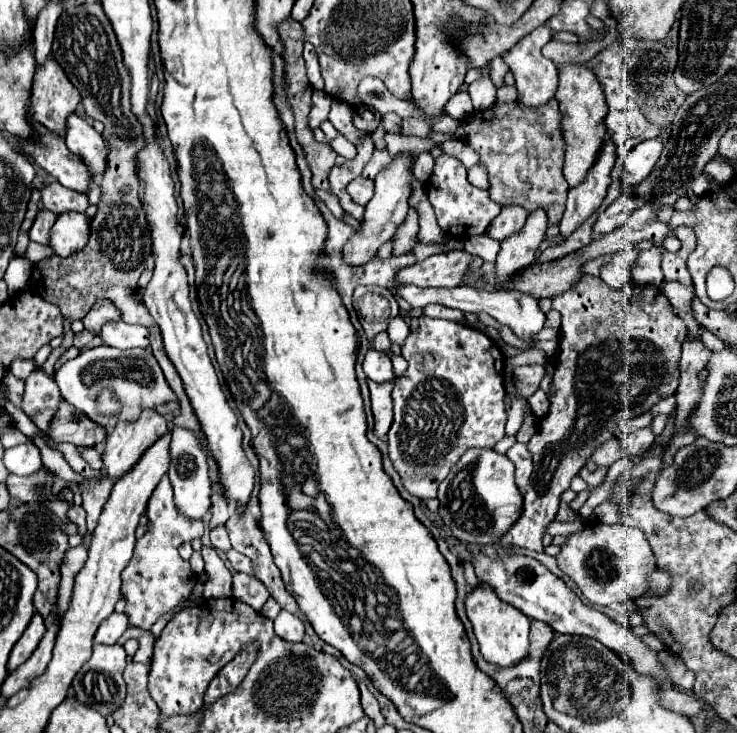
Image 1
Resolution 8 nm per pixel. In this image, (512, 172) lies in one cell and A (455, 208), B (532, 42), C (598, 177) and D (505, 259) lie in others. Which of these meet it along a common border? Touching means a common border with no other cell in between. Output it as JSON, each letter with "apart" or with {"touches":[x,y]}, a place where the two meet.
{"A":{"touches":[493,198]},"B":{"touches":[535,107]},"C":{"touches":[564,205]},"D":{"touches":[545,210]}}

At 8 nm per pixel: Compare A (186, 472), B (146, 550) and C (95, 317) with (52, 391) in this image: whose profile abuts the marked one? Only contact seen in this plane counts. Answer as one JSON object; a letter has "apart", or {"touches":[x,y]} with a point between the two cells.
{"A":"apart","B":"apart","C":"apart"}

